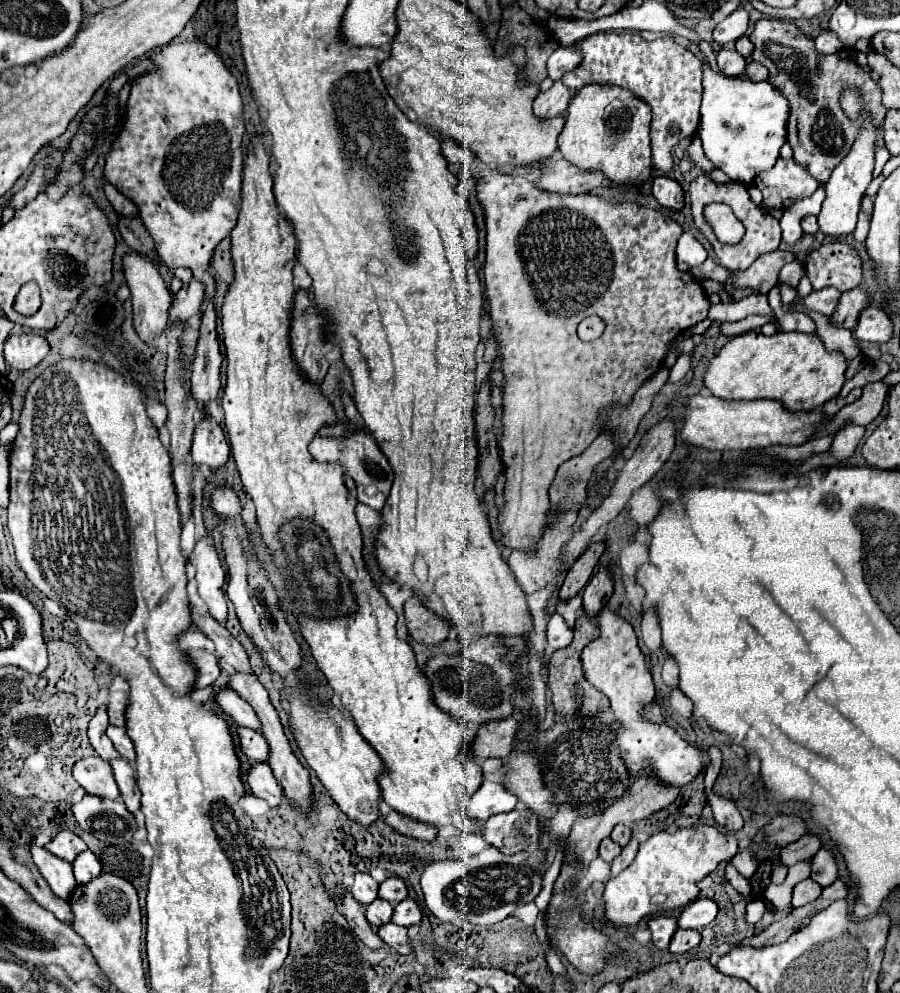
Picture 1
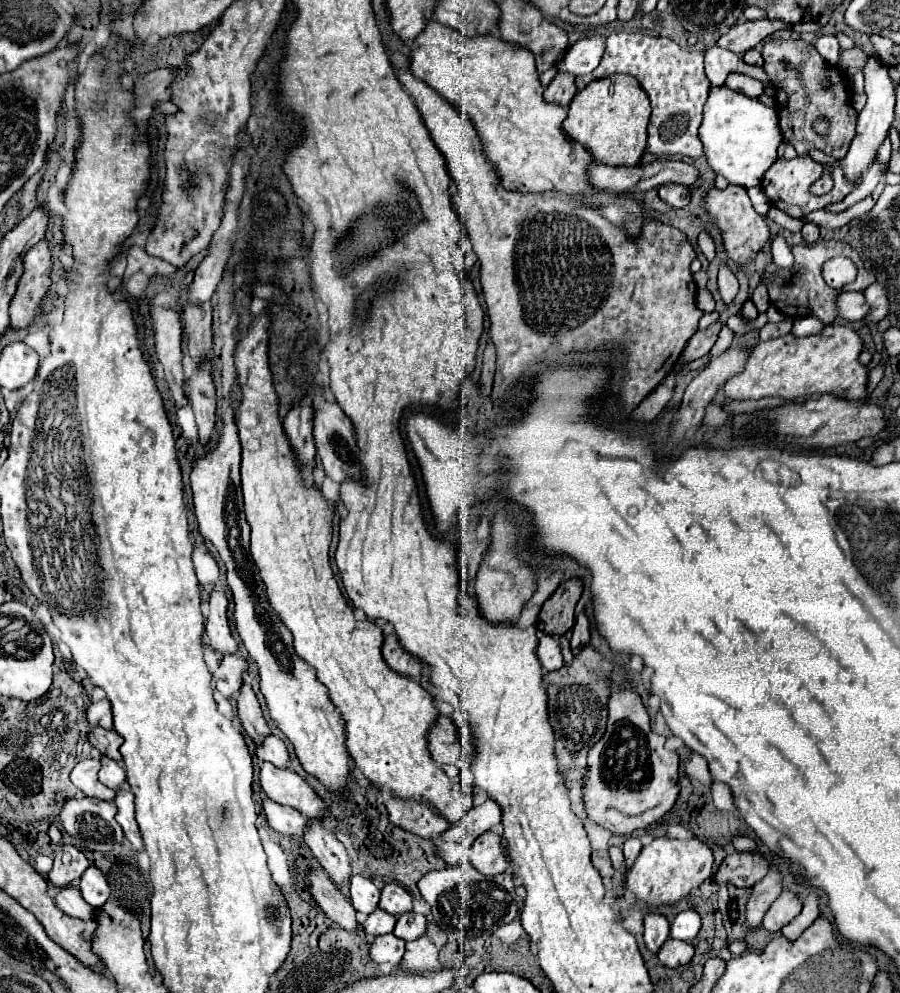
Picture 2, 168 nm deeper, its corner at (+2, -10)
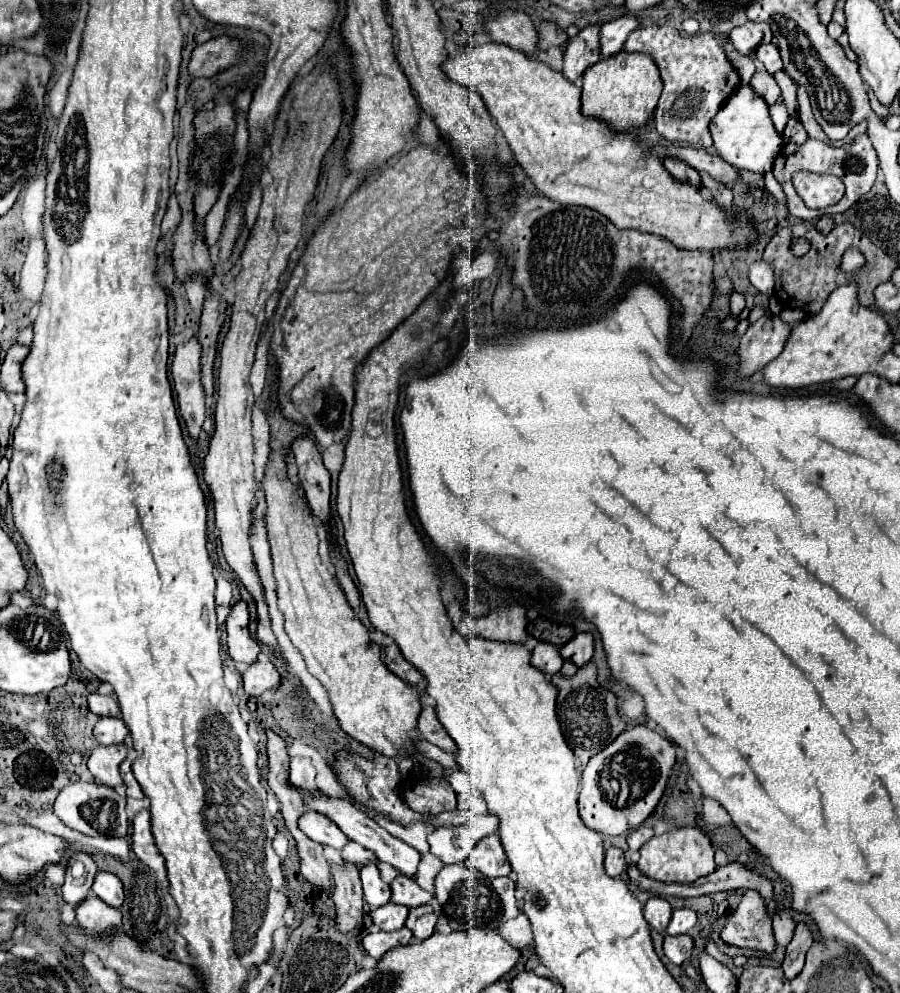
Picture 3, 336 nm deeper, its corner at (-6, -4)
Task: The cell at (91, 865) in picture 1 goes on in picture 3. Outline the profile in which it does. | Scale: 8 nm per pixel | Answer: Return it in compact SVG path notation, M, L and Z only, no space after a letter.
M100 871L96 875L96 881L92 885L92 891L104 901L108 903L110 907L116 907L120 909L122 903L124 903L124 889L122 889L122 881L112 875L112 873L106 873L106 871Z

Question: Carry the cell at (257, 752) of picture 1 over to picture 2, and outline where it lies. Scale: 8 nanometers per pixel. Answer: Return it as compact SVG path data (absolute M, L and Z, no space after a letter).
M262 763L260 785L264 793L276 803L290 805L308 819L324 819L326 803L314 795L314 791L298 773L290 769L272 767L272 763Z

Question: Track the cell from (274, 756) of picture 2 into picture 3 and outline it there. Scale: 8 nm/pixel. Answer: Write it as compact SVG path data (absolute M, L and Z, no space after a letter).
M292 757L290 761L290 781L306 793L320 793L316 787L316 769L306 757Z

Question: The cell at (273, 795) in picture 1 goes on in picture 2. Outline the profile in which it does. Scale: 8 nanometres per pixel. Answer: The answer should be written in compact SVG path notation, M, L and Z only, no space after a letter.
M268 797L264 799L264 813L266 813L270 827L284 835L302 835L306 823L308 823L308 819L304 815L300 815L300 811L296 811L288 805L280 805Z

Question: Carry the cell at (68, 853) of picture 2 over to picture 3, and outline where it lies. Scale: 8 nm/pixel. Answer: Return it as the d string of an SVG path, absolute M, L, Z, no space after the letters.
M76 853L68 861L66 883L62 885L62 895L68 905L78 907L88 897L96 871L96 863L88 853Z

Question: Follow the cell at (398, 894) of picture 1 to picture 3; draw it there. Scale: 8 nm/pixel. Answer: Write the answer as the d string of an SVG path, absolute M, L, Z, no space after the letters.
M398 875L390 883L390 889L392 889L392 901L406 907L420 907L432 899L432 895L424 891L414 879L404 877L404 875Z

